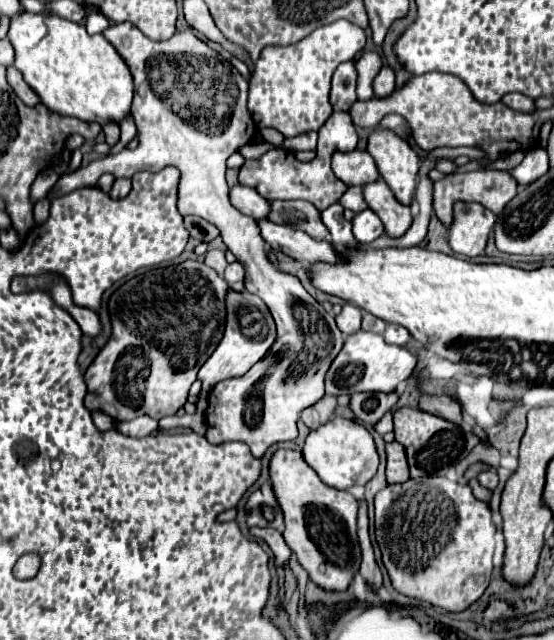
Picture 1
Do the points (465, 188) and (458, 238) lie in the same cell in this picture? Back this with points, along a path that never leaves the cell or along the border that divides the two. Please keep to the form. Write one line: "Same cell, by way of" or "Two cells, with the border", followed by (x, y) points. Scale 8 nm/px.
Two cells, with the border (448, 226), (452, 224), (452, 206), (457, 201), (483, 204), (496, 216)

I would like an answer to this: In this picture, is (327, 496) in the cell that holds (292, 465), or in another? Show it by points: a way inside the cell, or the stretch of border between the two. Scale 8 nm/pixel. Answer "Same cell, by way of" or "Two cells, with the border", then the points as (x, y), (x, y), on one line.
Same cell, by way of (305, 486)

